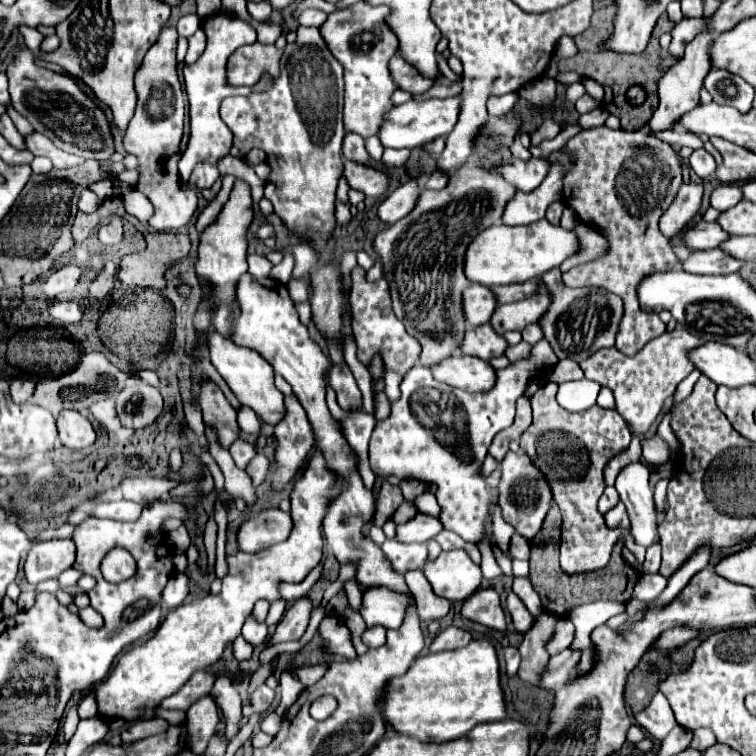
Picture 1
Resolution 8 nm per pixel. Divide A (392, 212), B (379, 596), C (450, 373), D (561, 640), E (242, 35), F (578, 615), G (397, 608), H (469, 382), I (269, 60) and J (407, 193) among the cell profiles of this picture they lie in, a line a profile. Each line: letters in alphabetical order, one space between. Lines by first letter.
A J
B G
C H
D
E
F
I

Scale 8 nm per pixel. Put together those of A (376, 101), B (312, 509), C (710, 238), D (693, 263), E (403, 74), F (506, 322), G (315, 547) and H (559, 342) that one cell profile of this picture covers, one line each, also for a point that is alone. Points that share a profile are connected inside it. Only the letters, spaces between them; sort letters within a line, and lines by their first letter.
A
B G
C
D
E
F
H

